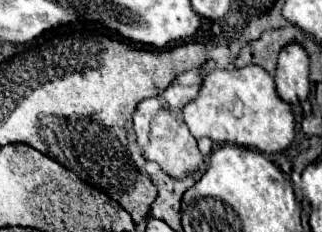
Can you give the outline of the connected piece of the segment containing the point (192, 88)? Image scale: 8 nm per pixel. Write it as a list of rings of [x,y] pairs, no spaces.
[[[199,79],[195,85],[179,85],[179,83],[171,83],[161,95],[157,95],[157,103],[153,105],[153,109],[147,113],[147,117],[151,117],[149,121],[149,133],[143,131],[141,135],[141,129],[145,127],[139,127],[139,107],[135,111],[135,131],[137,131],[137,141],[145,153],[145,159],[149,161],[155,161],[167,175],[175,177],[175,179],[183,179],[183,177],[189,177],[189,173],[195,173],[203,163],[205,163],[205,155],[199,151],[197,147],[197,139],[187,131],[187,125],[183,123],[183,107],[195,99],[195,95],[199,93],[199,87],[203,85],[203,79]]]

